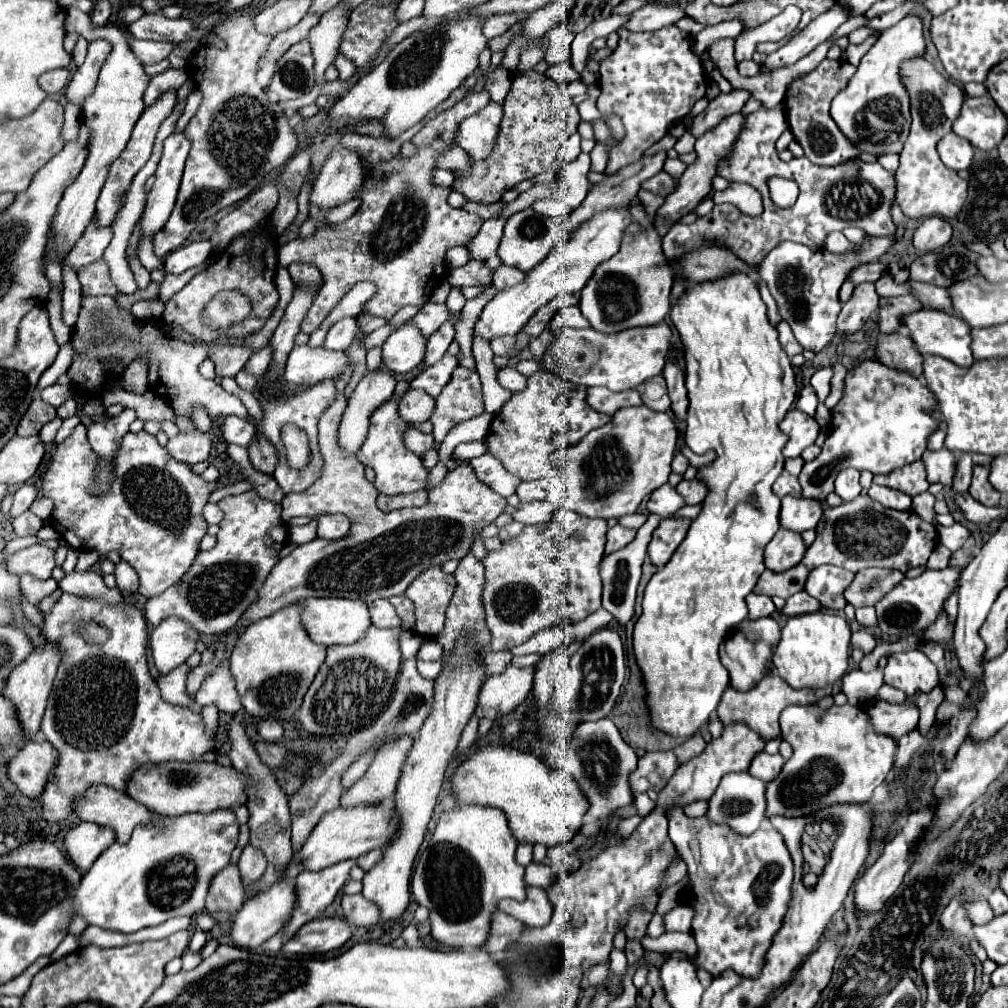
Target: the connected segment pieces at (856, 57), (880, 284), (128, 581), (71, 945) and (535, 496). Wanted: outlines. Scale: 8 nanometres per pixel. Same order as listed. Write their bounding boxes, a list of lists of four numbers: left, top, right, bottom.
[[845,36,877,66],[877,276,910,296],[115,562,139,594],[51,934,81,960],[517,480,547,502]]

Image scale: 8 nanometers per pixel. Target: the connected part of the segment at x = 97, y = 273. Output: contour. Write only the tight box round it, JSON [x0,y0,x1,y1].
[79,260,117,296]

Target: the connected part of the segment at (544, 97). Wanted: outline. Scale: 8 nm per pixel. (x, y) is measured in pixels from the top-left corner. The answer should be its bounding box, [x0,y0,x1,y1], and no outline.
[451,70,579,202]

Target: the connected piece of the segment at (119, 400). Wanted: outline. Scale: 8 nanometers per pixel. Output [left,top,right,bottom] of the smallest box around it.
[103,390,173,420]

